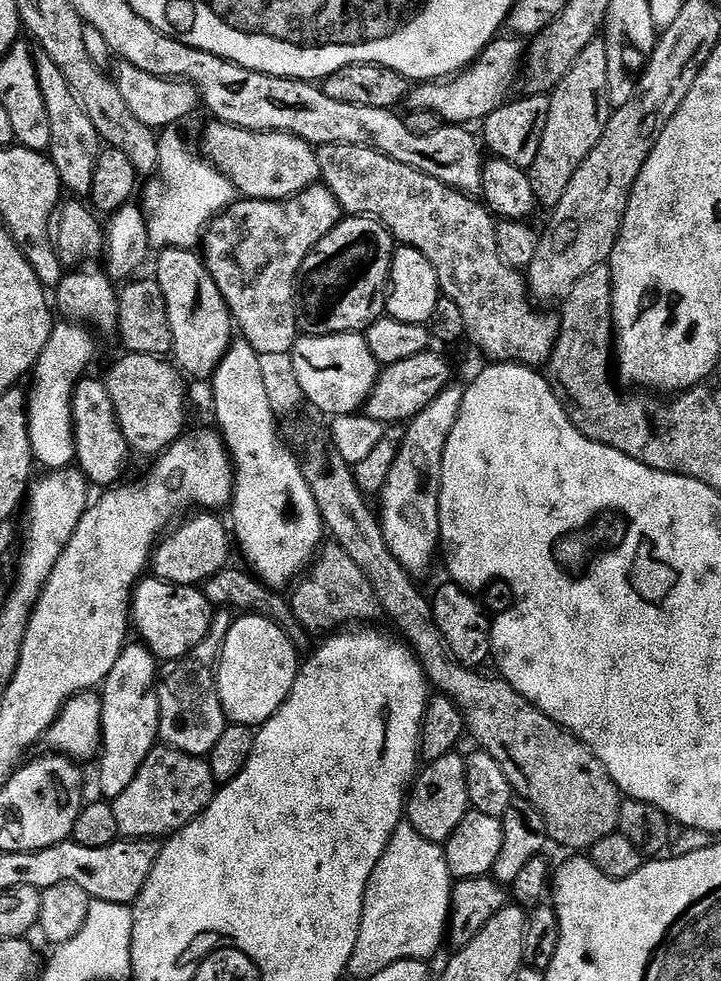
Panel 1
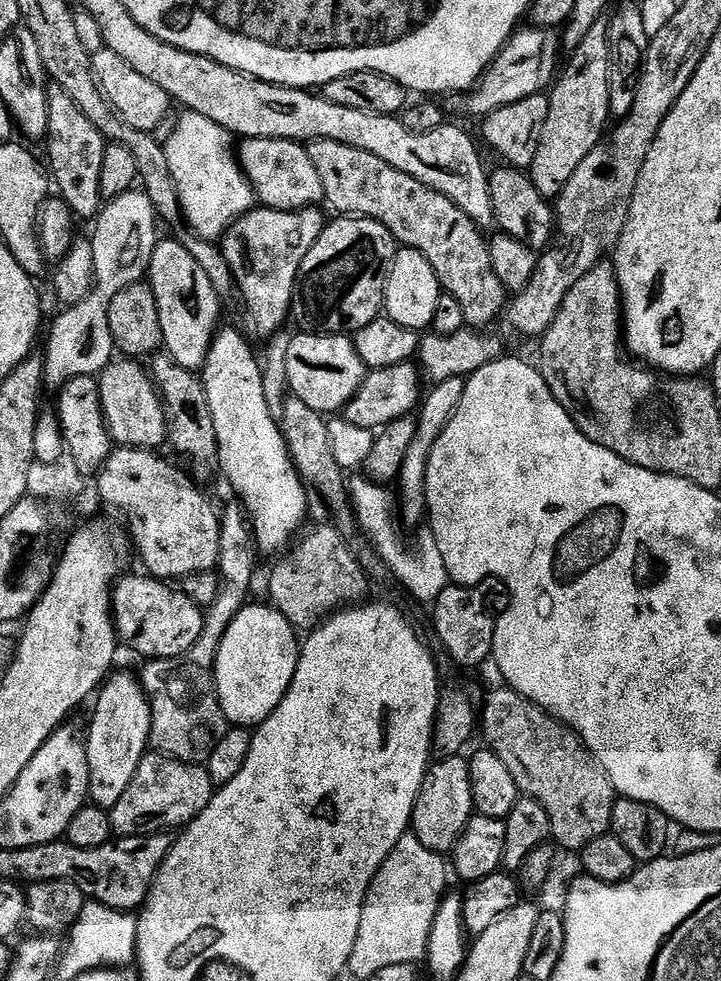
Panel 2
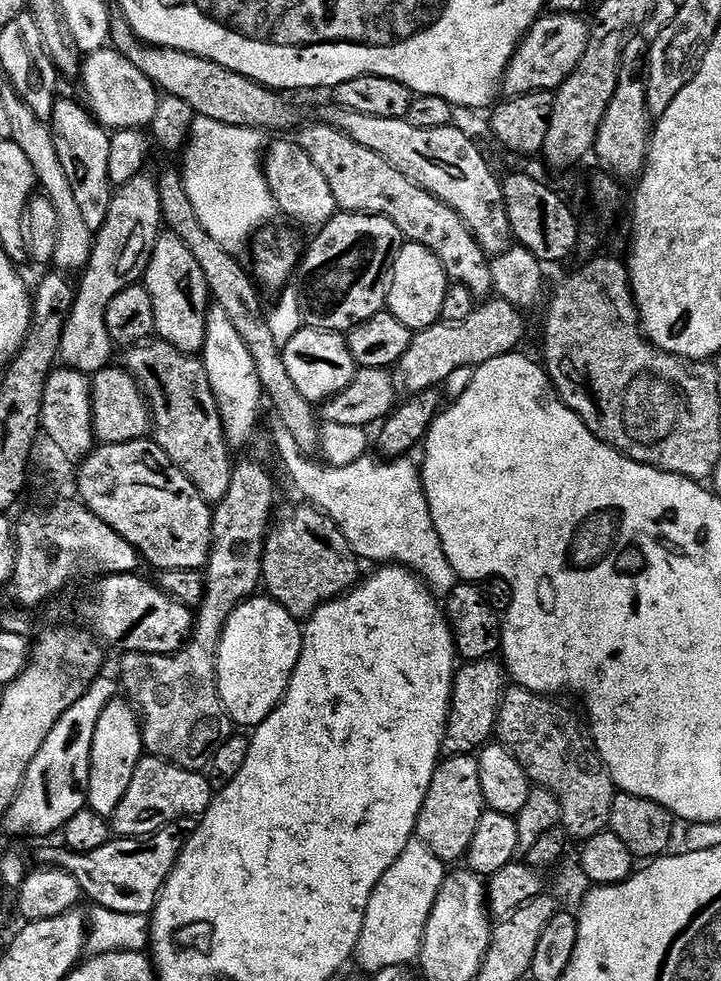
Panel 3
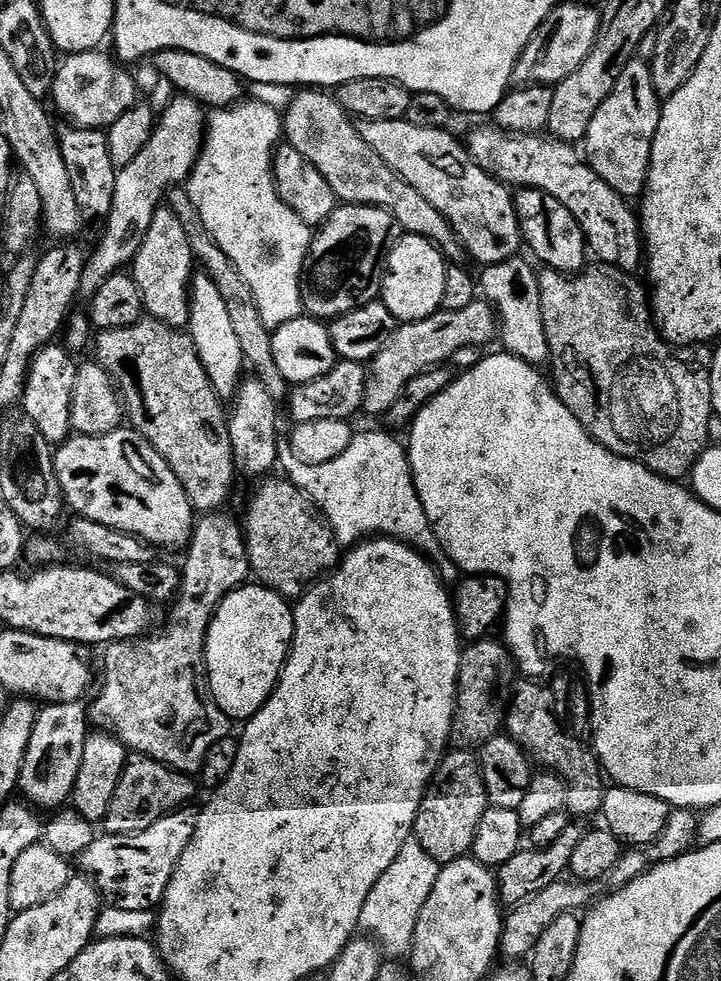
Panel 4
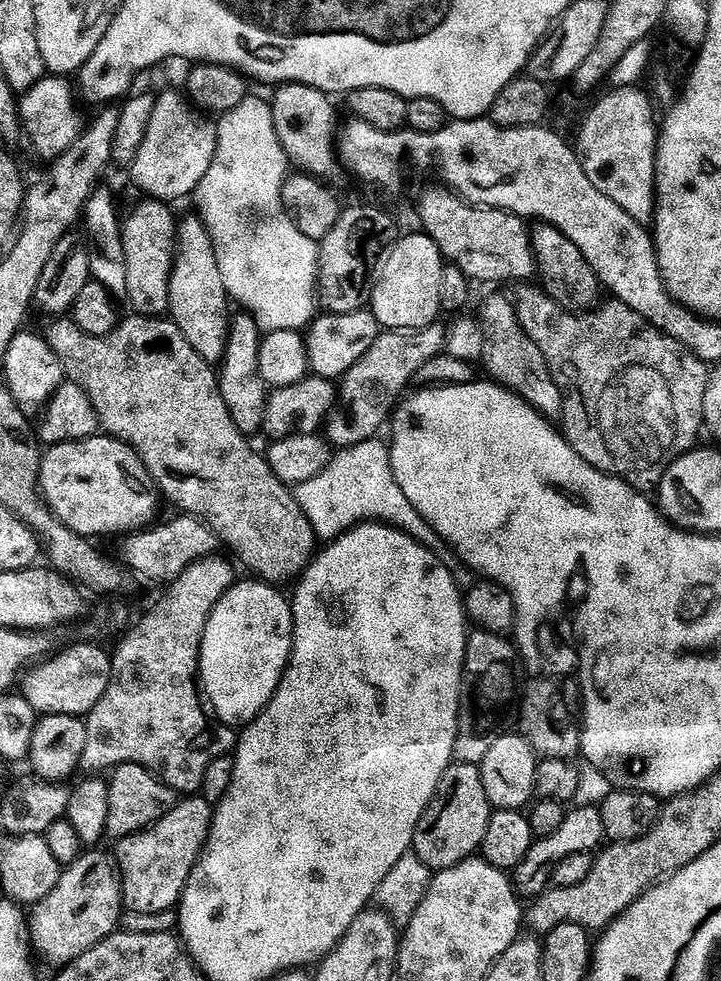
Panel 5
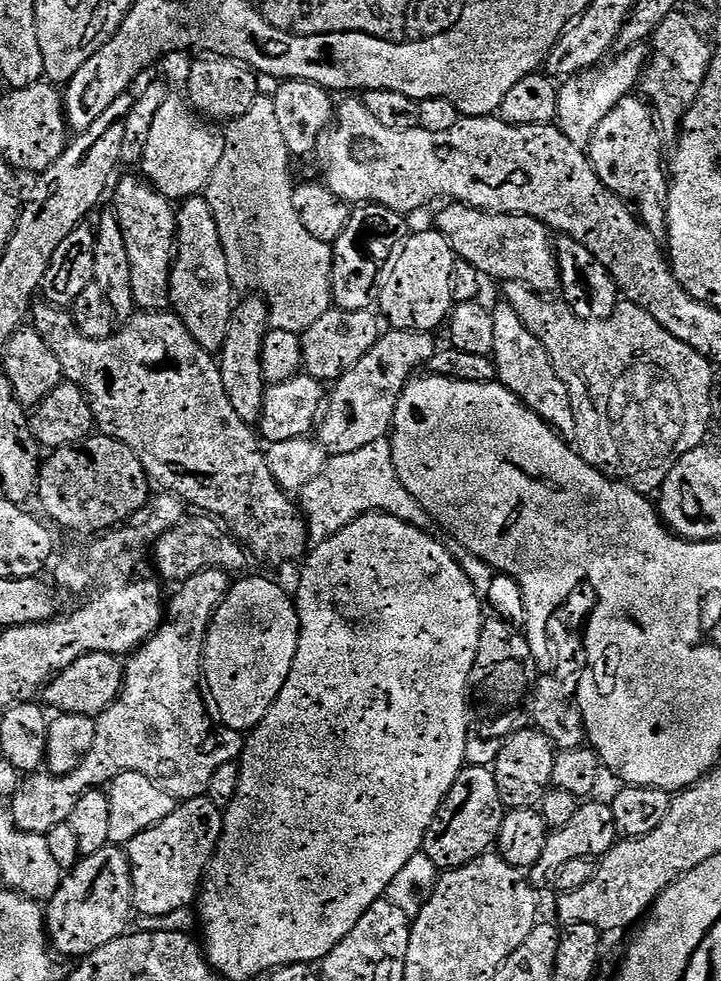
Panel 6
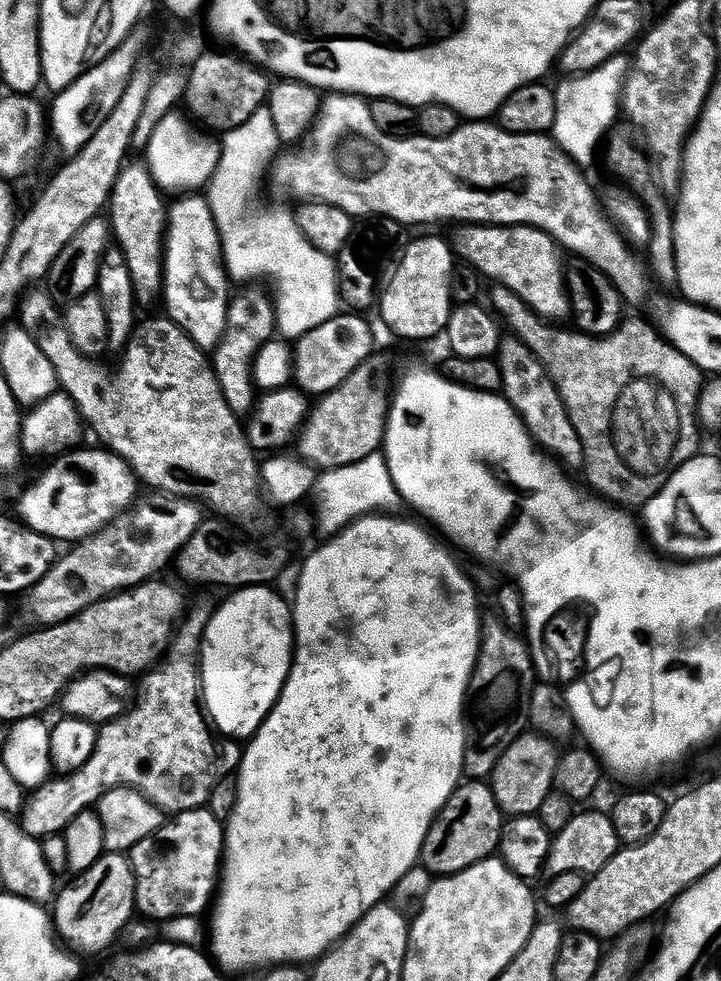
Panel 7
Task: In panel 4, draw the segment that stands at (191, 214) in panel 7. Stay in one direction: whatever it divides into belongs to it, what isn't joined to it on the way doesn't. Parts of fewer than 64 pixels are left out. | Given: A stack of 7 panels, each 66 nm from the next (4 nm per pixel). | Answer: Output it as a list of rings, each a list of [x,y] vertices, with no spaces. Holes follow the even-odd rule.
[[[206,274],[192,277],[187,331],[216,395],[221,401],[231,401],[245,375],[246,361],[242,354],[242,345],[238,342],[238,334],[234,334],[234,326],[230,326],[230,310],[226,310],[226,300],[222,298],[222,294],[218,294],[218,286]]]

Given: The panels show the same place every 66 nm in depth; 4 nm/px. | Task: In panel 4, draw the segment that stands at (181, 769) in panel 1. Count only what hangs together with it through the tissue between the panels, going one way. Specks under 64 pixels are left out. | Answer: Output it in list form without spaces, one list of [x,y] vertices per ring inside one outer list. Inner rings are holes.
[[[132,758],[124,765],[124,772],[120,775],[118,790],[114,790],[114,798],[108,807],[106,818],[102,821],[102,828],[109,836],[132,836],[136,832],[146,830],[154,826],[162,817],[169,812],[177,811],[181,806],[189,803],[188,799],[192,796],[192,784],[187,775],[174,772],[163,764],[157,763],[156,760],[147,758]]]

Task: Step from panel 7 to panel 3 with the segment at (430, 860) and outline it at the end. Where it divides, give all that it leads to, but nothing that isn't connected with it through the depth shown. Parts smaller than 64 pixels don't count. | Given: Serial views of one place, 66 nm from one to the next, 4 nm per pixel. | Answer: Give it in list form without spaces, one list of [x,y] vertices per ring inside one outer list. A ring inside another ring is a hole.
[[[472,754],[441,759],[436,765],[434,778],[426,790],[422,810],[416,819],[415,839],[427,846],[430,854],[434,854],[440,860],[463,861],[468,855],[470,842],[474,842],[478,818],[482,818],[485,810],[479,759]]]

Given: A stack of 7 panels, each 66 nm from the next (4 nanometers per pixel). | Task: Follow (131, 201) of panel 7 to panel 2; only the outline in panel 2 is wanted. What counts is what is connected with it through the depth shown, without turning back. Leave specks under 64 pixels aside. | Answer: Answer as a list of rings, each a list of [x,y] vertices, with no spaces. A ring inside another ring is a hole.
[[[174,238],[161,239],[150,258],[147,283],[154,290],[158,302],[158,316],[162,322],[163,351],[178,366],[193,370],[203,369],[210,354],[212,339],[221,327],[220,304],[222,297],[214,290],[214,282],[206,278],[206,270],[194,262],[194,254]]]

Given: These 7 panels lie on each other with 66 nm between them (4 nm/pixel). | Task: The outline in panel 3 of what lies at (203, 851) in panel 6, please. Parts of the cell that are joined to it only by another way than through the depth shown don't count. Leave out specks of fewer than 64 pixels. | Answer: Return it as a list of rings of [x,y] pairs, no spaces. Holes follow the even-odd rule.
[[[169,826],[161,828],[159,832],[154,832],[150,836],[113,838],[106,846],[98,846],[98,850],[89,852],[70,852],[67,848],[60,846],[57,847],[58,849],[50,849],[42,860],[45,865],[56,865],[59,869],[64,869],[73,875],[77,879],[81,893],[87,898],[89,896],[95,907],[118,911],[120,914],[148,916],[155,908],[156,899],[160,897],[160,891],[163,890],[164,883],[172,873],[177,858],[180,857],[180,850],[184,847],[186,836],[178,829],[179,827]]]

